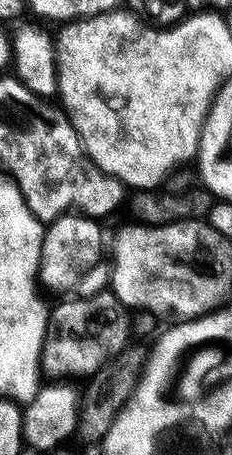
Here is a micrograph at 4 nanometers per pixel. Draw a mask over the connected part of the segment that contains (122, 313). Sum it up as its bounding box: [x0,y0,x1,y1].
[42,289,132,381]

